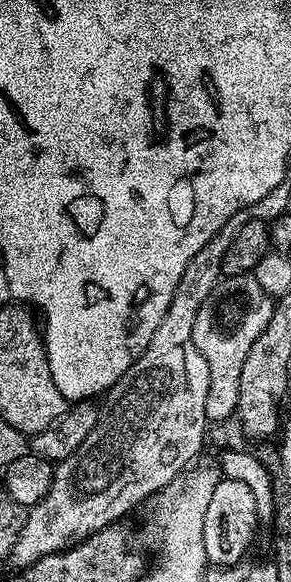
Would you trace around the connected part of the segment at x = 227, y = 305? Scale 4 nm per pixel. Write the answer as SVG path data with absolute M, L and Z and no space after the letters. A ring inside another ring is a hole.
M252 273L228 275L217 284L213 294L201 305L192 324L194 345L206 359L210 387L206 391L206 415L209 422L224 421L238 407L238 387L242 383L242 363L254 347L254 339L266 331L274 299L262 289Z

